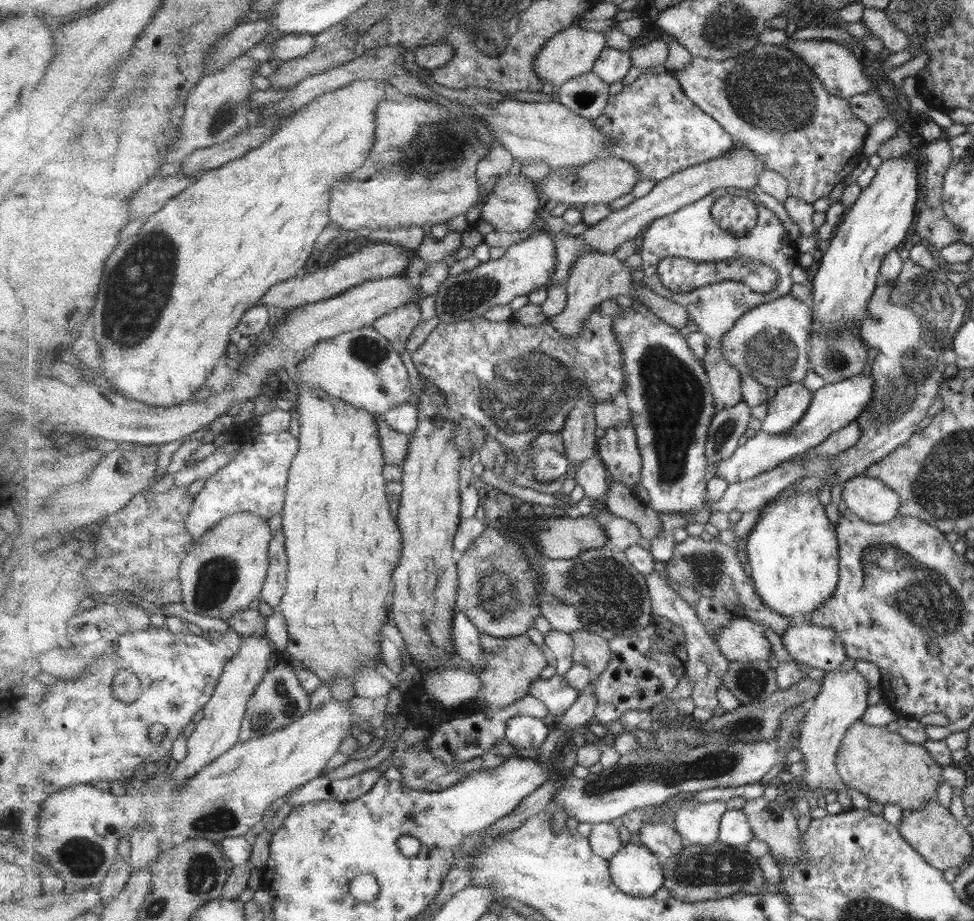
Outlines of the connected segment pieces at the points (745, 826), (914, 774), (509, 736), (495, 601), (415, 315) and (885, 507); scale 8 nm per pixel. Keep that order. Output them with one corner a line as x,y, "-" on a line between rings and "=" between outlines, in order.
727,810
725,812
720,828
719,840
721,842
742,848
747,846
755,837
756,834
743,810
=
859,720
850,724
842,742
839,743
834,756
834,767
847,788
858,790
869,801
875,801
877,804
895,805
899,811
920,809
923,808
923,804
935,800
935,787
939,781
943,781
942,767
928,755
920,744
905,741
895,731
889,731
886,726
869,726
=
529,715
514,716
506,728
506,740
515,747
539,748
547,740
547,736
547,722
=
501,522
487,526
485,533
471,545
463,559
458,562
458,600
456,608
465,612
471,622
485,634
499,638
509,638
519,635
527,635
529,628
537,615
542,615
541,601
539,601
539,585
535,581
535,573
532,572
525,557
525,552
517,544
518,533
=
417,301
405,307
396,308
387,316
381,316
372,327
383,336
386,336
394,345
394,348
402,354
406,351
411,333
419,326
421,320
421,308
=
851,477
841,487
840,499
847,511
870,524
889,522
899,515
900,498
880,480

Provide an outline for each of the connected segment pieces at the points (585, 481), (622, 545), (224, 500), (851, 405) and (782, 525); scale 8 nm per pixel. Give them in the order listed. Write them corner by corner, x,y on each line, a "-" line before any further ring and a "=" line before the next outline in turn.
602,458
593,462
583,461
576,470
576,482
583,488
585,496
591,499
606,497
610,487
611,476
=
599,502
597,518
602,522
603,529
607,529
607,535
611,536
610,543
625,552
631,546
637,545
641,537
643,538
641,529
635,523
612,514
606,506
603,506
603,502
=
287,430
259,433
253,441
239,446
237,456
207,479
195,496
194,509
186,521
192,544
203,540
203,536
209,534
225,518
239,512
257,514
267,522
273,520
277,514
283,514
290,468
299,449
300,440
=
859,373
836,383
826,383
815,390
814,400
803,419
790,432
769,434
763,430
749,438
745,444
739,446
737,452
728,459
722,460
714,470
716,476
724,478
730,484
751,480
764,472
769,472
784,462
795,458
798,454
808,452
829,438
835,431
839,431
864,413
874,394
874,377
870,374
=
790,487
789,489
783,490
771,503
763,507
761,517
759,517
759,523
755,525
755,529
751,531
747,540
746,553
748,554
748,561
751,566
751,577
755,580
755,589
758,590
759,595
766,602
767,607
795,622
804,621
809,618
819,605
825,603
825,600
833,595
835,584
837,583
838,553
837,544
835,544
835,532
833,532
833,526
829,524
829,520
825,518
825,514
823,514
823,507
825,506
820,503
817,495
817,491
796,492
796,490
792,490

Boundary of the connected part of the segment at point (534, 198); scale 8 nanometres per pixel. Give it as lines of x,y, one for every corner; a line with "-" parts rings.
508,172
505,175
494,177
490,182
492,191
482,207
482,220
490,223
495,231
521,232
527,230
535,216
546,204
539,191
533,188
533,182
525,176
515,176
515,172

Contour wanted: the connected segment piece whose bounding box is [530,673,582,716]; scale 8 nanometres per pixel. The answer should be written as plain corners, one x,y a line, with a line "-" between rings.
556,673
548,679
536,680
530,695
543,701
551,715
564,715
578,700
581,690
573,688
567,679

